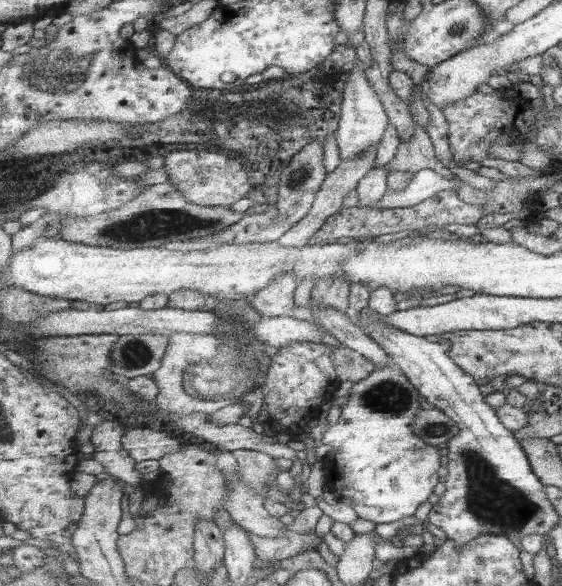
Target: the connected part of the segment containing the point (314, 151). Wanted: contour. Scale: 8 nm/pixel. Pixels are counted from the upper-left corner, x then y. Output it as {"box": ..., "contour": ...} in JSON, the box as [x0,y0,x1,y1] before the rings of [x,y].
{"box":[202,140,329,244],"contour":[[[313,140],[307,147],[299,150],[293,160],[280,172],[279,198],[275,204],[268,205],[268,209],[260,216],[244,215],[235,225],[227,229],[205,235],[202,239],[215,240],[221,243],[253,244],[278,241],[298,221],[303,220],[311,212],[318,191],[323,187],[329,173],[325,168],[325,142]]]}

